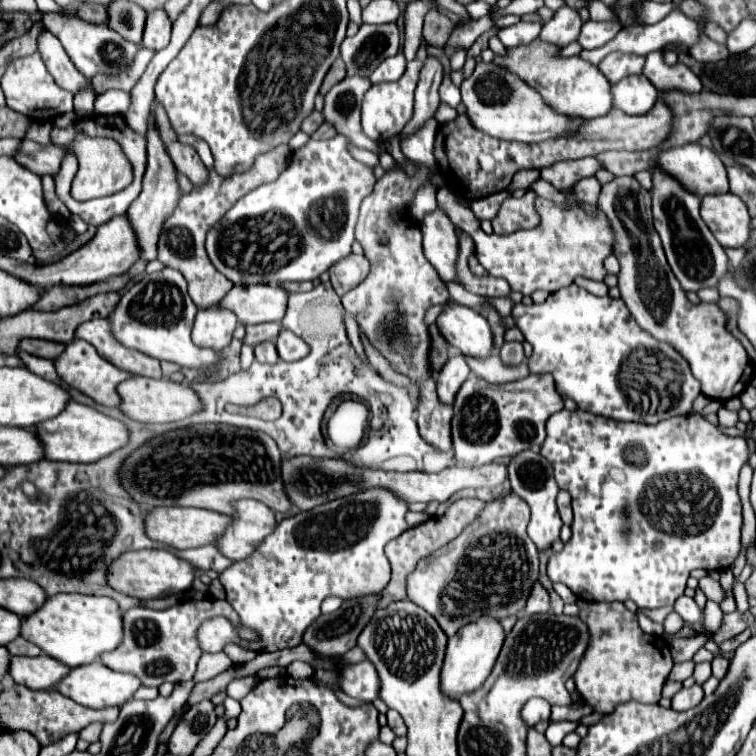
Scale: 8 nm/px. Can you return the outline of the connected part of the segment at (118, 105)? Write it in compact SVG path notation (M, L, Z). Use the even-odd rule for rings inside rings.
M108 90L96 96L94 114L124 114L128 110L130 94L124 90Z

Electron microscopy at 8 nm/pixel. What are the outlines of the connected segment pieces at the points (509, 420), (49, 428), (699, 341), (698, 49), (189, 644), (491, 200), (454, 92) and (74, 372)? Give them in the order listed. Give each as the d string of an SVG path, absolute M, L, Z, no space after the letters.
M530 374L512 384L488 384L470 376L454 400L452 444L458 460L470 466L482 466L500 456L516 456L522 450L540 450L544 442L546 420L564 408L554 380L548 374Z
M70 400L66 404L64 412L60 412L58 416L54 416L50 420L36 424L36 436L42 444L46 460L92 462L92 460L100 460L100 458L108 456L116 448L122 448L128 440L128 428L122 422L118 422L110 416L104 416L102 412L98 412L90 406Z
M634 176L614 178L610 184L602 186L598 206L614 230L614 256L620 262L618 288L636 322L686 356L692 374L702 384L702 394L718 402L738 396L750 384L754 364L744 346L726 330L726 312L716 304L702 302L696 306L686 298L686 292L666 262L660 236L654 230L650 192L644 190Z
M702 30L702 36L700 36L700 42L696 46L690 48L690 56L696 58L698 62L704 62L704 64L710 64L710 62L720 62L720 60L726 60L730 56L728 48L726 46L720 46L712 40L708 40L708 36L704 34Z
M212 596L204 600L196 600L196 602L186 600L166 610L134 606L122 614L124 638L120 642L120 648L104 652L100 660L102 664L106 664L108 668L116 672L134 674L142 686L158 688L164 682L176 684L176 682L192 680L196 662L202 656L198 640L196 640L196 628L200 628L202 620L212 618L212 616L224 616L228 612L236 614L234 608L226 600L216 600Z
M508 190L496 192L492 196L486 196L486 198L480 198L480 200L472 202L470 208L478 216L478 220L492 220L498 214L498 210L500 210L500 206L502 206L502 202L506 198L510 198L510 192Z
M444 76L442 86L440 86L440 100L446 102L448 106L456 108L460 104L460 90L452 84L452 80L448 76Z
M72 340L66 350L62 352L62 356L58 356L54 360L54 368L58 372L58 378L68 384L70 388L90 396L94 402L98 404L104 404L104 406L118 406L120 398L116 396L116 386L130 378L132 374L124 372L124 370L118 370L114 364L110 364L108 360L104 360L102 356L98 356L98 352L92 348L92 344L84 342L84 340Z

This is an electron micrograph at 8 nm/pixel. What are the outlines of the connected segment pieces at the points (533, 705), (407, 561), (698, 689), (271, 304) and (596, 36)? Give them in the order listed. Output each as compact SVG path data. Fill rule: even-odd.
M532 698L524 704L524 708L520 710L520 716L528 726L536 726L538 722L550 718L550 704L546 700Z
M460 498L454 504L450 504L450 508L442 516L432 516L426 522L406 530L402 536L388 542L386 544L386 556L388 556L390 566L392 566L392 578L390 578L388 586L382 590L378 604L390 604L392 600L406 600L406 576L416 566L416 560L420 560L420 556L432 554L436 548L442 548L444 544L448 544L448 540L456 538L464 530L464 526L474 520L476 512L480 512L480 506L484 506L482 500Z
M694 684L692 688L682 688L674 698L672 698L672 710L678 710L678 712L684 712L684 710L690 710L694 706L698 706L704 698L704 692L702 692L702 686Z
M234 286L222 300L220 308L236 314L244 326L262 322L280 322L286 312L288 294L280 286Z
M590 20L590 22L584 22L578 42L582 44L584 50L594 50L594 48L600 48L606 42L610 42L618 34L620 28L622 26L616 22L594 22L594 20Z

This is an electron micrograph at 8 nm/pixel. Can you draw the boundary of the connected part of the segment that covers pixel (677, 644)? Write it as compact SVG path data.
M698 632L696 636L690 638L676 638L672 640L672 658L674 662L684 662L684 660L692 660L692 656L706 644L706 640L710 638L710 632Z

